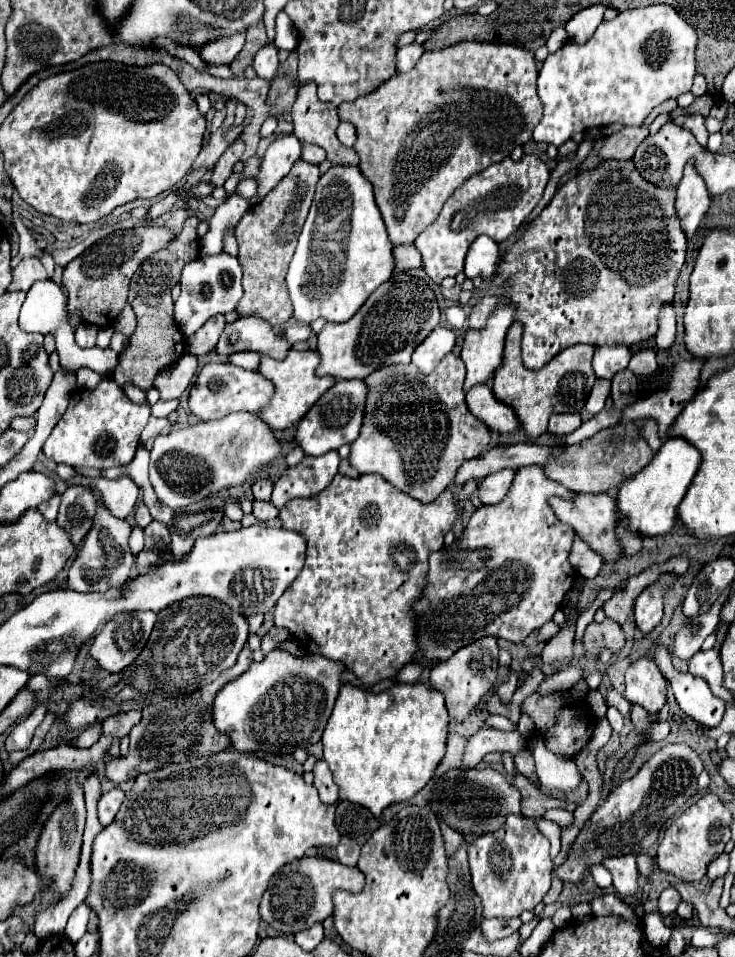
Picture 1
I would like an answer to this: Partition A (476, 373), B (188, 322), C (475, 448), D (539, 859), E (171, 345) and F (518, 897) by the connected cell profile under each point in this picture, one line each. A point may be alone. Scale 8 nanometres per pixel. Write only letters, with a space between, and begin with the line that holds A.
A
B
C
D F
E

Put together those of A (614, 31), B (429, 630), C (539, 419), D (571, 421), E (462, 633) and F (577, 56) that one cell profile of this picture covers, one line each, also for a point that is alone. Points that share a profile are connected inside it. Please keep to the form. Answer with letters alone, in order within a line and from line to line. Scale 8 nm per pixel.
A F
B E
C
D

